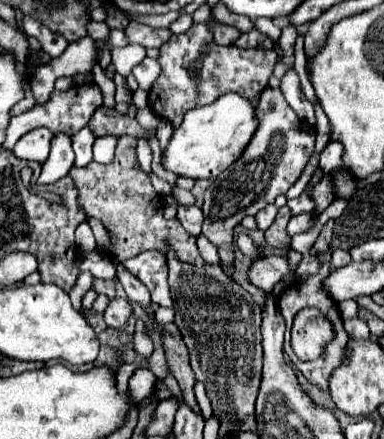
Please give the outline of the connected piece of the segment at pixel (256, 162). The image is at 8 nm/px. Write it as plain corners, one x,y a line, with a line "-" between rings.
266,88
258,102
260,126
244,150
228,170
224,170
204,192
204,226
202,234
218,246
222,268
226,274
232,272
234,248
232,248
232,230
248,214
258,214
268,204
274,204
276,196
286,194
288,188
300,178
304,166
308,164
314,150
314,128
304,124
296,112
288,106
280,90

